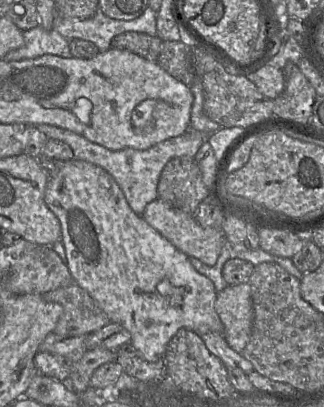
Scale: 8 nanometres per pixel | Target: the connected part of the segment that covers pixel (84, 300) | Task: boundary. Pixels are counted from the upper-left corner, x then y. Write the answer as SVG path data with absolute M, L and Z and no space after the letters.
M75 282L47 292L43 298L63 307L63 313L53 330L61 337L87 336L110 322L97 302Z

